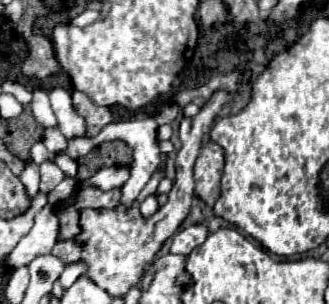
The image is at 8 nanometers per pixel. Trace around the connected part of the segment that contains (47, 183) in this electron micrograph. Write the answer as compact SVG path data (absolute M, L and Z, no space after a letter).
M46 160L44 164L40 164L40 176L42 176L40 192L48 194L48 192L52 192L64 180L66 174L52 160Z

